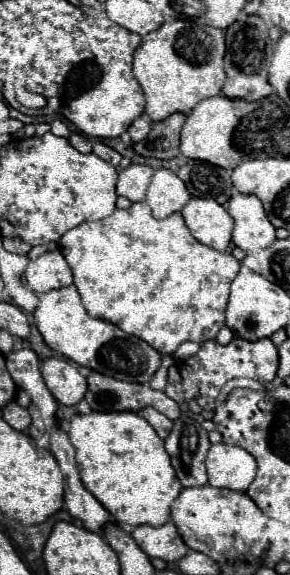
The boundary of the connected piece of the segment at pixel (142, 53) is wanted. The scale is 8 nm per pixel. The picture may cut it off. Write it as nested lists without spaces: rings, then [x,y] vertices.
[[[173,20],[173,24],[165,22],[155,32],[145,36],[141,46],[133,54],[133,76],[139,80],[145,96],[143,114],[147,114],[153,124],[157,124],[161,120],[167,120],[171,114],[189,114],[203,98],[219,96],[225,84],[223,54],[225,54],[225,32],[221,28],[209,28],[207,24],[193,26],[185,20]]]

